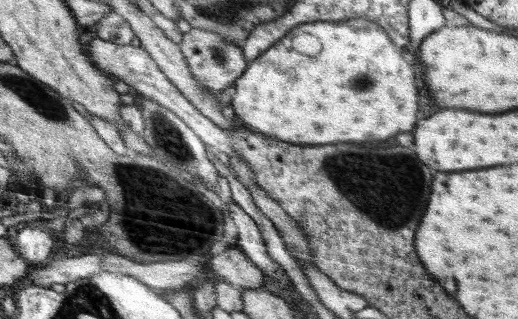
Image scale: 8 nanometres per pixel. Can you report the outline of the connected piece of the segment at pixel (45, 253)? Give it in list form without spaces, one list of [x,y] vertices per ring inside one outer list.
[[[29,225],[18,231],[17,241],[18,253],[29,261],[31,268],[51,262],[56,240],[50,232]]]

